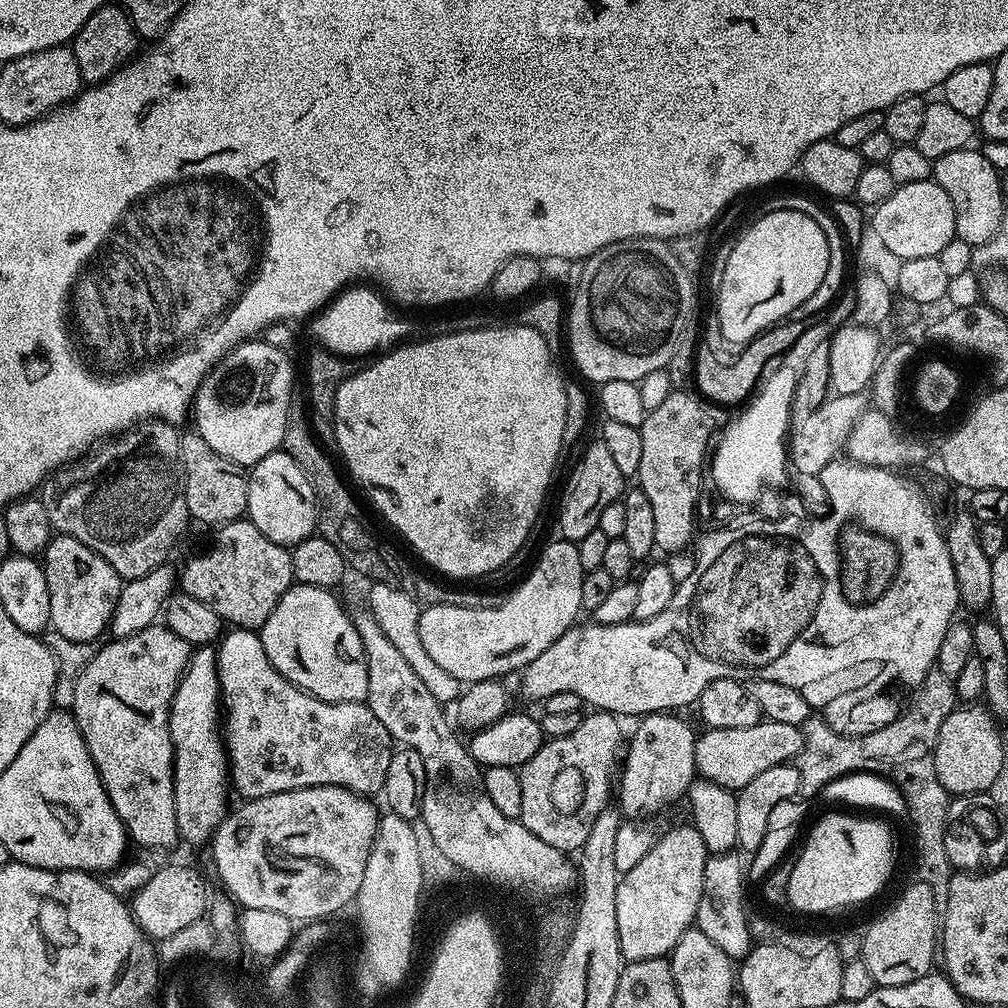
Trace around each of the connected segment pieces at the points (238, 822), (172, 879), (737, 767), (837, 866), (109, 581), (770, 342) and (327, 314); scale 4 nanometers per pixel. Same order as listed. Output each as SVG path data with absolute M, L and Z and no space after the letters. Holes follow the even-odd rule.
M314 786L302 790L286 790L278 794L263 796L257 800L241 803L241 808L229 811L216 831L212 833L210 849L212 848L212 864L216 867L216 876L224 883L223 891L241 909L253 908L254 910L275 910L278 914L286 914L294 922L323 921L325 918L335 917L339 908L344 908L353 903L358 894L358 886L362 886L362 874L366 871L366 858L370 858L370 850L374 846L374 838L378 830L381 813L376 812L373 801L357 792L351 792L338 786Z
M168 864L156 873L152 872L140 889L130 896L130 911L135 924L145 936L159 942L178 934L178 930L190 926L190 922L201 919L210 903L210 896L204 893L204 884L192 868L180 864Z
M761 718L754 726L742 730L708 728L696 741L696 770L703 779L723 788L739 790L770 770L775 764L795 761L804 751L804 729L789 726L787 722L774 722Z
M834 810L829 816L824 816L808 832L808 841L804 844L804 849L800 852L800 857L793 859L794 870L790 877L788 904L796 907L800 912L832 912L835 908L848 908L851 904L860 904L863 900L868 900L871 896L876 896L884 888L884 883L892 876L892 832L880 820L871 820L871 815L854 814L858 816L847 816L847 811Z
M59 534L53 535L44 549L42 563L50 590L50 628L71 642L91 644L99 641L99 636L109 631L122 587L114 566L110 566L106 558L94 554L90 546L82 546L78 538Z
M789 318L781 320L778 324L773 324L764 332L759 334L747 344L739 349L740 352L729 364L723 364L712 352L704 352L695 357L694 360L694 384L698 389L699 395L705 401L716 404L740 404L743 405L757 391L762 377L765 375L767 366L771 360L779 361L781 357L792 350L795 343L802 338L805 321L800 318ZM780 356L780 359L778 359Z
M369 285L350 286L337 295L329 305L325 305L323 310L311 321L311 323L313 322L312 332L325 351L345 358L357 358L356 356L364 356L377 349L380 352L391 349L394 345L405 341L408 338L406 336L414 333L416 324L406 316L398 316L387 303L389 304L389 301L377 289Z

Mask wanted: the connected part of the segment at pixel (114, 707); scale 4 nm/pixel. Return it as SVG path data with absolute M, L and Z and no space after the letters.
M160 622L146 630L138 630L138 634L109 641L109 644L101 643L89 664L81 669L74 686L70 711L76 717L76 725L86 742L86 750L90 750L90 758L100 771L102 786L124 829L128 831L129 841L133 845L141 844L144 848L172 848L180 840L180 831L174 814L174 774L168 711L194 648Z

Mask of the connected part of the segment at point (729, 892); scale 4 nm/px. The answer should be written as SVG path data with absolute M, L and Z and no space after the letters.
M735 851L721 852L719 854L709 855L706 862L706 874L702 882L702 898L698 902L698 910L696 911L695 927L702 930L702 934L706 934L706 938L710 938L710 942L714 942L714 946L718 946L718 950L722 950L733 961L739 962L752 951L754 947L754 939L751 930L748 929L749 913L744 913L744 884L746 885L746 868L736 857Z

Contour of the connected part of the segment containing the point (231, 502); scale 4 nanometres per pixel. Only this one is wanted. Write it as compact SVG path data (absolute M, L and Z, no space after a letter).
M185 431L180 438L180 457L184 467L184 493L188 515L200 524L219 526L241 519L248 510L248 472L230 458L222 458L196 431Z

